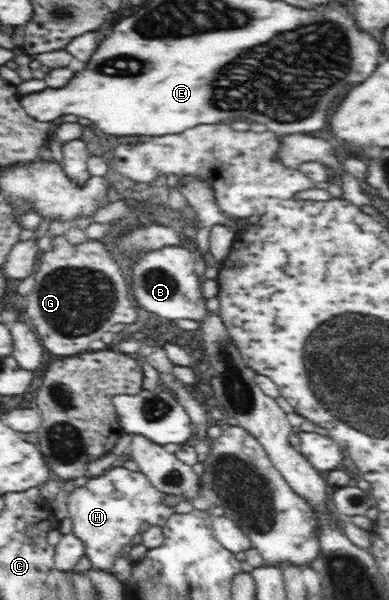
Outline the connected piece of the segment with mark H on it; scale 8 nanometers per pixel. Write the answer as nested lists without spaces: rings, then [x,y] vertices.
[[[119,463],[103,475],[91,477],[85,486],[75,487],[71,492],[71,532],[83,541],[91,569],[113,575],[113,565],[120,558],[122,548],[133,540],[142,524],[161,528],[177,513],[177,506],[168,506],[164,502],[169,494],[156,490],[150,483],[143,473],[133,473]]]

